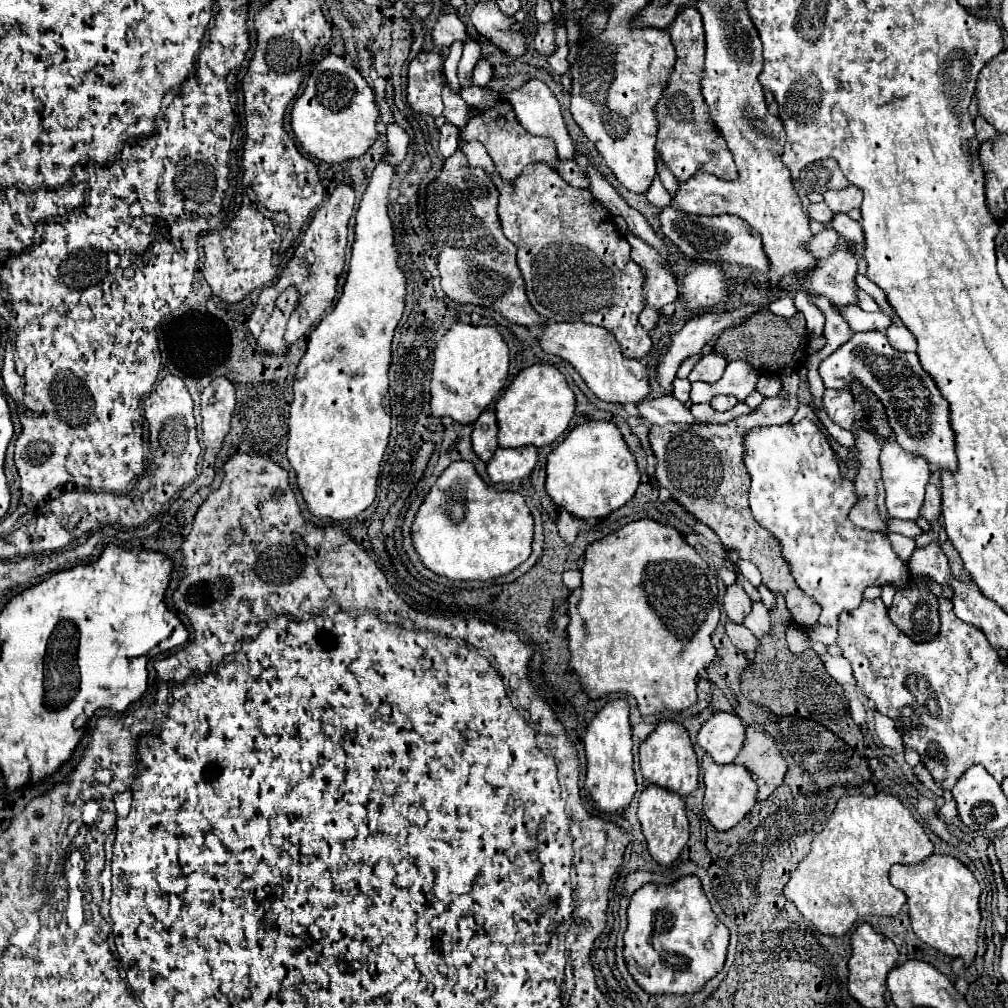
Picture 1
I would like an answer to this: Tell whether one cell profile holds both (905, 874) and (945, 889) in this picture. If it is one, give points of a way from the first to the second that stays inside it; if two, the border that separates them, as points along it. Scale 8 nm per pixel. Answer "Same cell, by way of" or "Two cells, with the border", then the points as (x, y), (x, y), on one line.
Same cell, by way of (933, 892)

